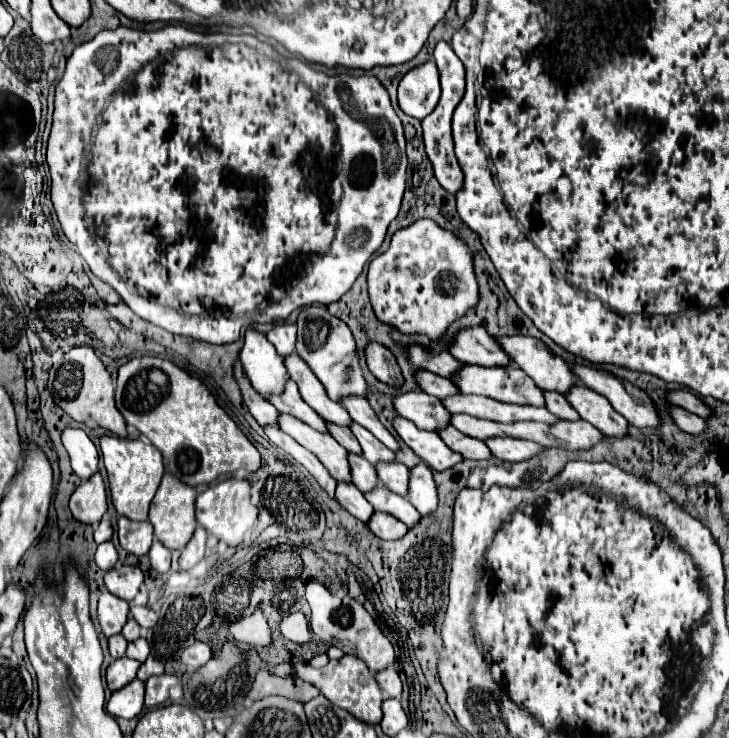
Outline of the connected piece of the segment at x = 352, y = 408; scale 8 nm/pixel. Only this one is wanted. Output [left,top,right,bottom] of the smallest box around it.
[342,397,400,453]

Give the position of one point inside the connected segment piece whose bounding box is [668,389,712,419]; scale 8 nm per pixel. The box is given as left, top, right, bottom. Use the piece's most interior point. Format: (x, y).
(681, 397)

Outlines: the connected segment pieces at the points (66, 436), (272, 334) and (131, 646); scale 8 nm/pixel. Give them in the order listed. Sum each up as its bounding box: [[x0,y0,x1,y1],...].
[[62,429,98,481],[266,325,296,357],[126,637,150,663]]

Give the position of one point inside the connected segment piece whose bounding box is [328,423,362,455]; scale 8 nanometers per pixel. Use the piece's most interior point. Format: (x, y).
(343, 435)

